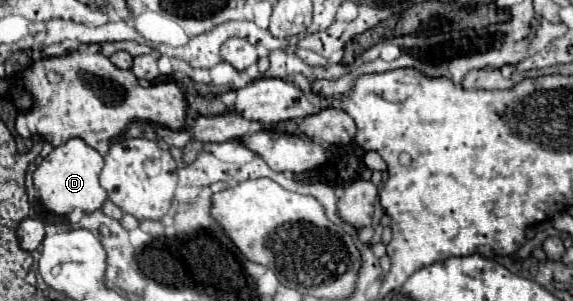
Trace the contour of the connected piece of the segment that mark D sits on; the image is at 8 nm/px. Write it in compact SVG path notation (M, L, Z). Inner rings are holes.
M72 138L66 144L54 148L34 172L34 186L40 192L42 204L56 214L68 214L74 208L82 208L84 212L94 212L102 208L102 204L108 200L106 190L98 184L102 166L102 156L78 138Z

